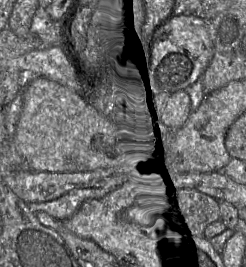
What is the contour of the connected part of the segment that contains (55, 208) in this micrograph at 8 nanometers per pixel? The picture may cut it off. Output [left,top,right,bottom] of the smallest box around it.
[27,188,111,220]

